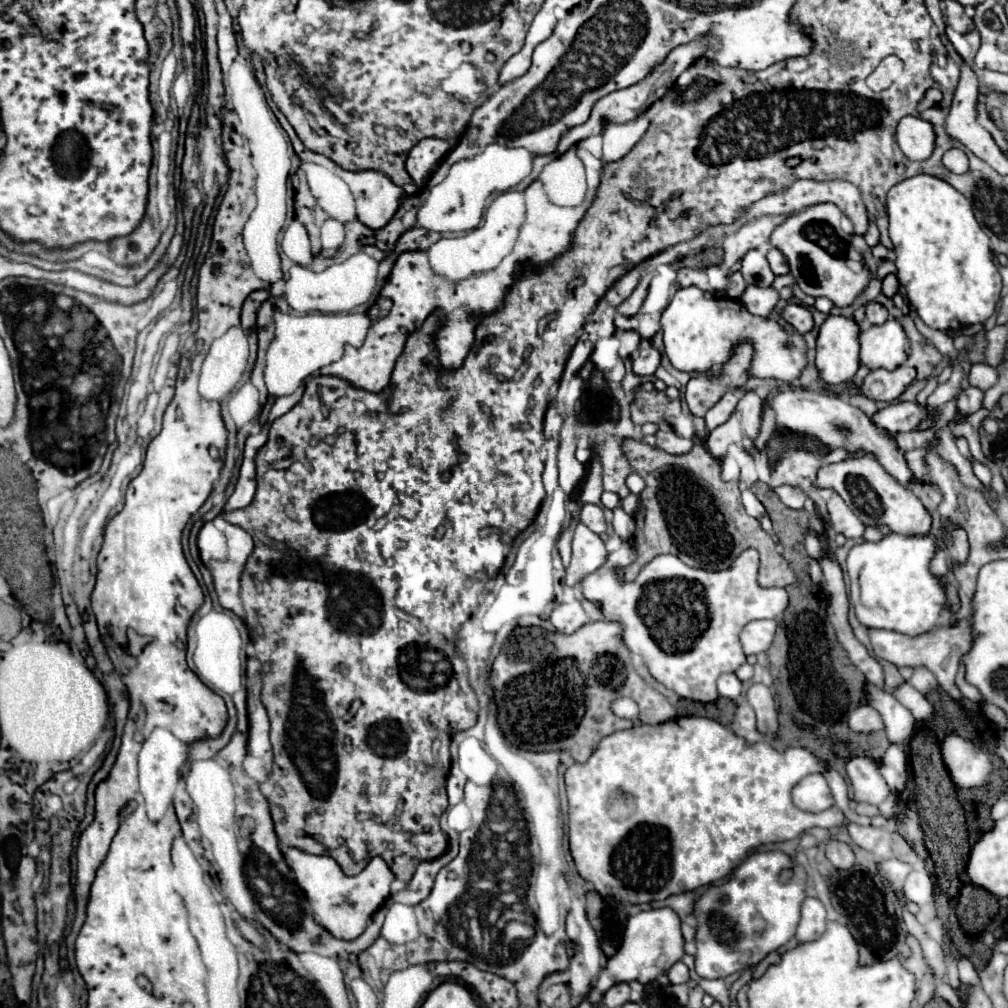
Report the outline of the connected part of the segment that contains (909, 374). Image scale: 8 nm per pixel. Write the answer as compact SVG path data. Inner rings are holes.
M900 366L894 372L880 368L880 370L872 370L864 378L860 390L870 400L896 400L914 382L914 378L916 378L916 370L910 366Z

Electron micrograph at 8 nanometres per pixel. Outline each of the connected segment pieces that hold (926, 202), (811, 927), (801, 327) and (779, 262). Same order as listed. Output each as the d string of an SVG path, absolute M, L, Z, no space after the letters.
M918 174L918 176L912 176L900 184L896 184L890 192L888 192L888 218L890 218L890 240L894 244L894 252L896 252L896 276L900 280L900 284L906 288L906 296L908 300L916 306L918 310L918 316L930 326L930 328L936 328L936 330L960 330L960 328L966 328L970 324L984 324L996 310L996 302L1000 300L1000 288L1002 288L1002 280L1000 280L1000 272L998 272L998 266L994 266L994 254L990 250L990 238L988 234L980 228L980 224L976 222L974 218L974 212L972 212L972 206L970 202L956 190L952 188L948 182L936 178L936 176L928 176L928 174Z
M806 898L802 902L802 916L796 930L798 942L816 940L826 930L826 910L818 898Z
M790 306L790 308L784 308L782 310L782 318L786 318L788 324L794 326L796 332L800 334L806 334L814 328L814 322L812 322L812 314L808 312L808 308L804 306Z
M772 248L772 250L768 252L768 262L770 262L770 268L772 268L772 272L774 272L776 276L784 276L784 274L790 272L788 260L786 260L786 256L784 256L778 248Z

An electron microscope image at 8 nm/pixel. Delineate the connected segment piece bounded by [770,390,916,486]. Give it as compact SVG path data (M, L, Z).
M784 390L778 396L772 398L770 406L776 410L776 426L778 430L790 430L796 434L810 434L816 436L820 442L824 442L830 448L844 448L852 454L866 452L872 454L884 470L896 478L902 486L910 486L916 478L908 466L908 460L904 456L904 450L898 446L892 434L888 434L884 428L876 426L870 416L866 416L860 408L852 406L850 402L838 398L838 396L826 396L814 390Z

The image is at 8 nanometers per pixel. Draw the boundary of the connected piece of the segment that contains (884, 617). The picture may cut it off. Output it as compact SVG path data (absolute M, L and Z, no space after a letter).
M888 534L878 542L862 542L854 546L848 554L848 574L852 584L858 586L858 594L850 594L850 604L856 610L856 616L862 626L866 628L882 628L894 630L906 636L920 636L924 632L934 630L940 624L940 616L944 612L944 590L940 580L930 574L930 560L934 556L936 542L930 536L900 536Z

